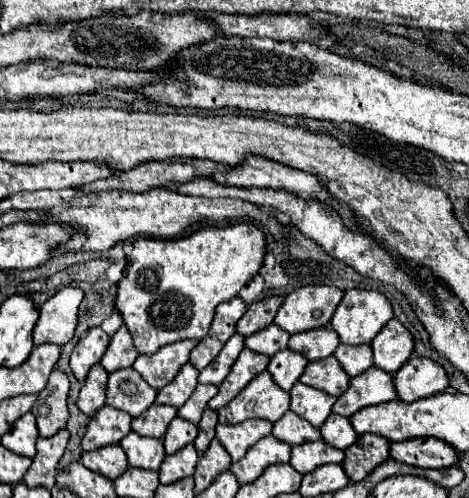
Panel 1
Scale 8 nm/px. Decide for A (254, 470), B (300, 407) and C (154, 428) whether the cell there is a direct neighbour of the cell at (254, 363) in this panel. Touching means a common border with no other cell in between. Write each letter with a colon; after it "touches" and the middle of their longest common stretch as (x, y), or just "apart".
A: apart
B: apart
C: apart

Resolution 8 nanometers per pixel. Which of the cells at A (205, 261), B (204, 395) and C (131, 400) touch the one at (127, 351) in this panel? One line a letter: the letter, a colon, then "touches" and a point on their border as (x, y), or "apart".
A: touches (132, 338)
B: apart
C: touches (120, 369)

